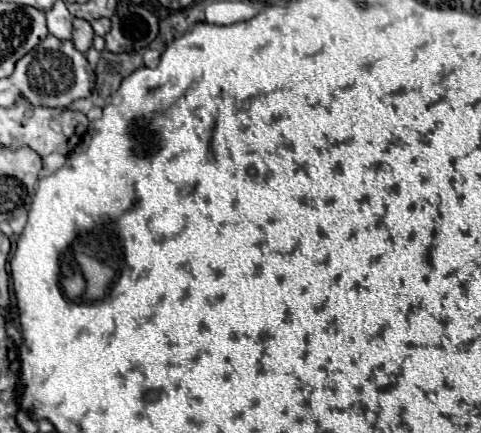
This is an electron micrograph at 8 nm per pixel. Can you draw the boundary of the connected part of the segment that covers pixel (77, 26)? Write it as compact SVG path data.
M73 19L73 43L81 53L87 53L93 43L93 29L85 19Z

